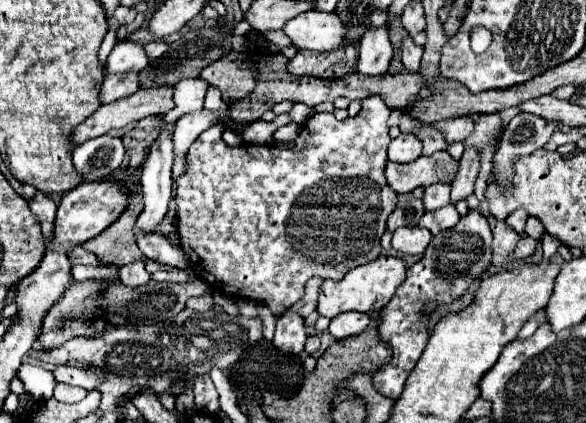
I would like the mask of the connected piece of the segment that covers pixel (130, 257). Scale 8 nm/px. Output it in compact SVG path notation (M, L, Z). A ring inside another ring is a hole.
M131 195L129 209L123 211L119 221L109 225L103 233L83 243L83 249L95 253L101 265L127 265L140 259L142 255L137 247L133 234L135 221L143 211L143 199L139 195Z

